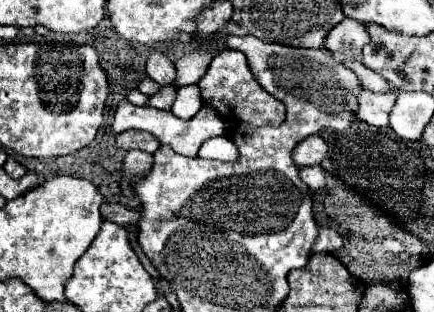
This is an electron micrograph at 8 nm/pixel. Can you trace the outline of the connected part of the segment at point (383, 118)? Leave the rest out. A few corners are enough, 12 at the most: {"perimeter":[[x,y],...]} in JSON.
{"perimeter":[[361,92],[355,116],[371,126],[389,126],[397,92]]}

